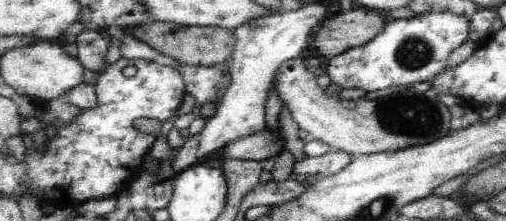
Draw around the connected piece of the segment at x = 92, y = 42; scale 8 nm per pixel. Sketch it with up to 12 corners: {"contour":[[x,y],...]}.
{"contour":[[85,28],[72,40],[77,59],[88,71],[108,68],[104,56],[109,40]]}

